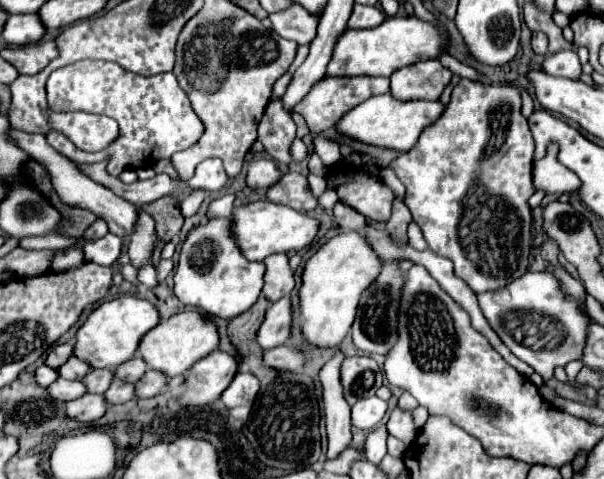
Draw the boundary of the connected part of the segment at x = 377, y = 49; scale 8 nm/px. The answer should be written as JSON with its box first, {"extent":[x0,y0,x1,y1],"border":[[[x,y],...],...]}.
{"extent":[327,16,447,76],"border":[[[393,16],[377,28],[351,30],[347,28],[335,42],[333,56],[327,64],[329,76],[391,76],[391,72],[413,64],[417,60],[437,58],[439,50],[447,46],[447,32],[437,30],[415,16]]]}

